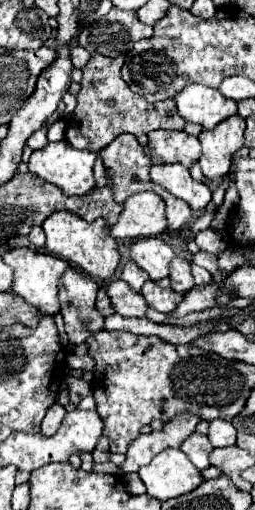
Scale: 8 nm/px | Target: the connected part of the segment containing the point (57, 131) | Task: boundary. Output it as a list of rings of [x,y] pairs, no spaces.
[[[57,120],[53,126],[49,126],[47,138],[49,138],[49,142],[59,142],[59,140],[63,140],[63,138],[65,138],[65,122],[63,122],[63,120]]]

